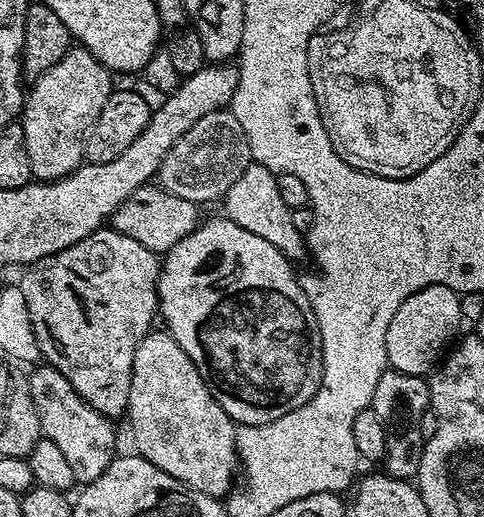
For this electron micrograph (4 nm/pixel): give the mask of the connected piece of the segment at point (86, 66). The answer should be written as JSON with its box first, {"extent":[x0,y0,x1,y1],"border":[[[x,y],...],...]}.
{"extent":[19,48,115,182],"border":[[[84,48],[70,49],[64,54],[43,76],[39,76],[28,87],[23,103],[23,109],[19,115],[19,123],[23,128],[23,136],[26,138],[27,158],[30,160],[30,172],[32,177],[39,182],[54,182],[60,178],[66,178],[77,167],[82,165],[85,156],[85,136],[89,129],[99,120],[99,112],[103,112],[103,104],[107,104],[107,96],[111,96],[115,89],[114,75],[102,62],[95,60],[95,56],[88,54]]]}

